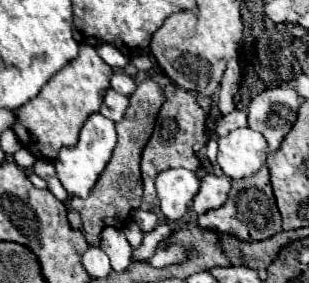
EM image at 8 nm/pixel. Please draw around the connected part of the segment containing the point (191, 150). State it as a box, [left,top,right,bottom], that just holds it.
[142,83,206,209]

